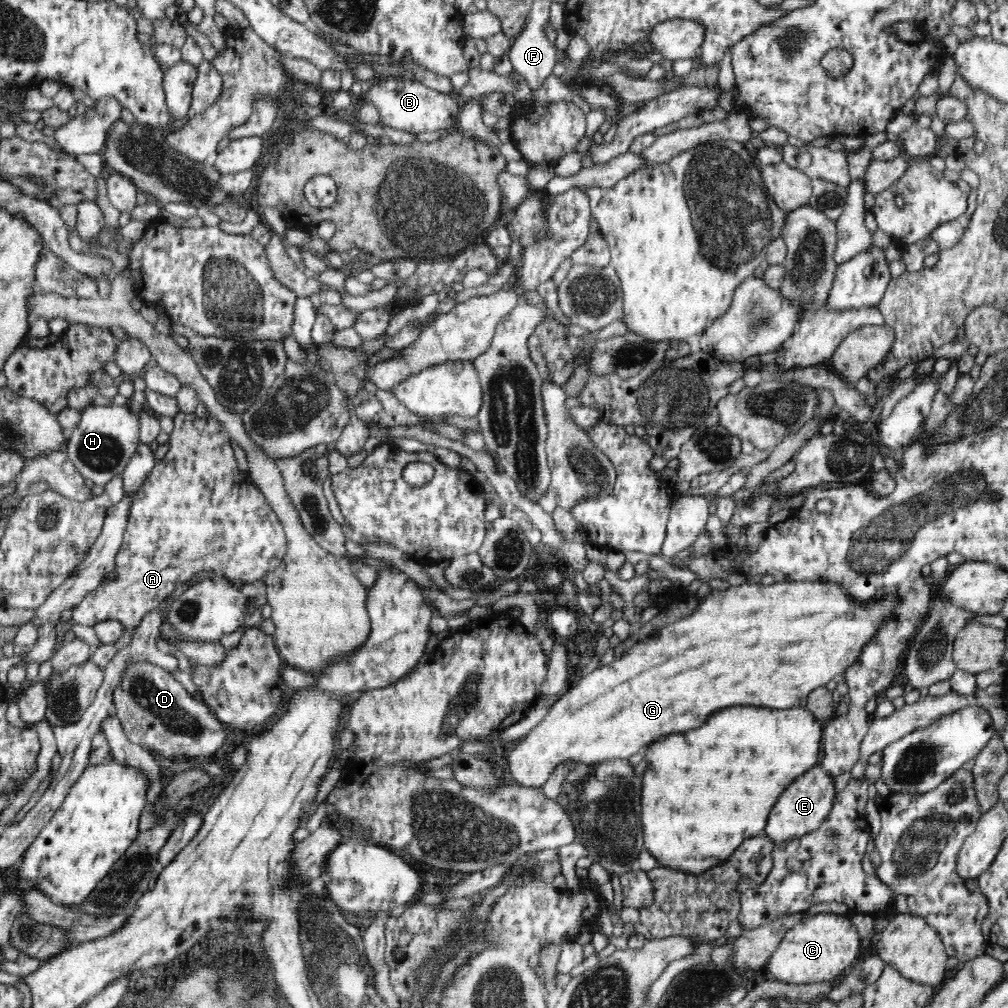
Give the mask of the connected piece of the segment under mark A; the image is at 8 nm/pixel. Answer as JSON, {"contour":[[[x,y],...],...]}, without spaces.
{"contour":[[[184,412],[173,419],[174,431],[168,442],[170,450],[150,471],[139,496],[130,506],[128,526],[115,557],[116,578],[101,583],[72,609],[72,624],[96,626],[98,622],[110,619],[122,622],[124,634],[113,643],[118,651],[130,644],[144,615],[168,598],[180,584],[201,575],[219,574],[226,575],[237,585],[260,581],[266,573],[282,564],[288,550],[283,524],[258,486],[251,481],[250,474],[240,470],[230,448],[230,437],[221,429],[218,420],[208,414],[205,418],[198,418],[194,413]]]}

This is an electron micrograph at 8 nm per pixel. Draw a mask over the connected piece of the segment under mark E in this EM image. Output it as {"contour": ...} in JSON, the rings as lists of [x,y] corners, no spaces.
{"contour":[[[818,763],[788,785],[788,788],[778,796],[774,808],[768,814],[768,824],[764,828],[766,835],[774,841],[774,846],[782,841],[803,837],[823,825],[824,819],[830,814],[832,804],[834,804],[836,796],[834,782],[830,773]]]}

